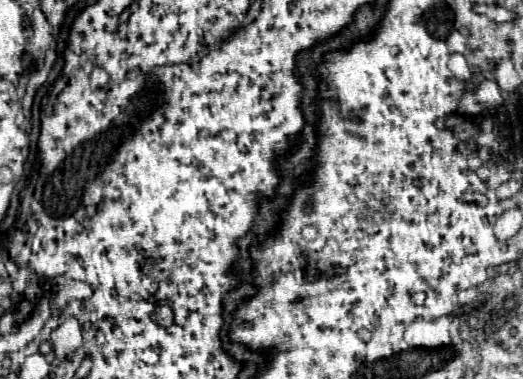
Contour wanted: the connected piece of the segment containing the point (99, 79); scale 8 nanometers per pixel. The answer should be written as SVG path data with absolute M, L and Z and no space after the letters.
M94 66L92 73L90 74L90 84L92 89L104 88L108 84L109 75L97 66Z

